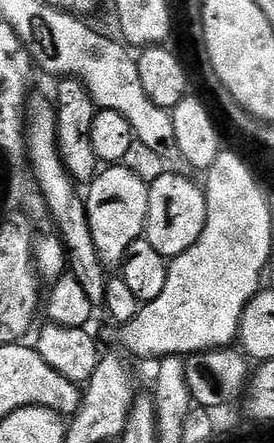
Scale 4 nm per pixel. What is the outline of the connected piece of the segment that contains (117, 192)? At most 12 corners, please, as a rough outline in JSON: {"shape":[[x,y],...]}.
{"shape":[[125,164],[94,175],[86,211],[103,266],[146,233],[150,183]]}

